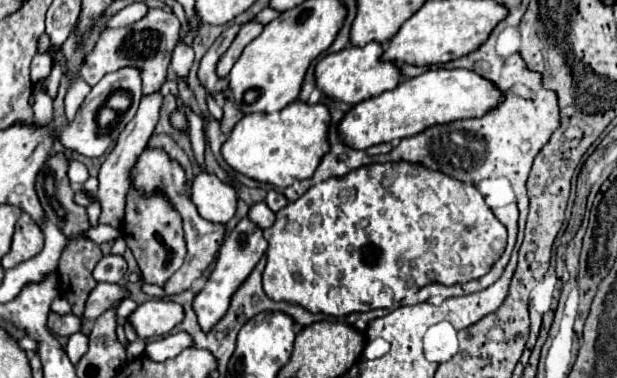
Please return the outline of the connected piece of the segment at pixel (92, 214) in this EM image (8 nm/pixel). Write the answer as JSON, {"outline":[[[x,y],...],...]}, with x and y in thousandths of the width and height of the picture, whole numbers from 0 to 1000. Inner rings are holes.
{"outline":[[[138,500],[136,508],[139,511],[139,516],[143,516],[143,521],[146,521],[147,532],[146,548],[139,550],[143,585],[146,585],[146,595],[149,595],[149,601],[156,601],[156,595],[159,595],[159,569],[162,569],[164,563],[160,532],[157,529],[152,511],[139,505]]]}

